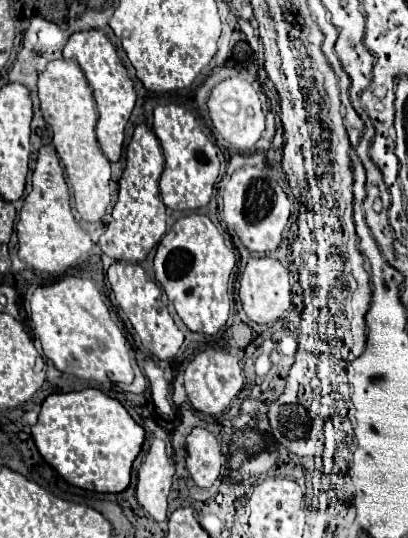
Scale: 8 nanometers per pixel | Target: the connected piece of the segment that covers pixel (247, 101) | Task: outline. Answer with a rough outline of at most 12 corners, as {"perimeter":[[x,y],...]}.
{"perimeter":[[222,80],[208,98],[214,128],[238,152],[264,132],[258,92]]}

